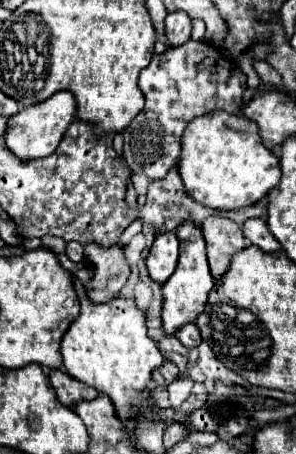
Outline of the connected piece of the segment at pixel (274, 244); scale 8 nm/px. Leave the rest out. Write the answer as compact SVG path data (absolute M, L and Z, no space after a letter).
M258 217L246 219L244 225L242 225L242 233L244 233L244 237L246 237L250 243L258 245L258 247L264 249L264 251L278 251L278 249L280 249L278 241L276 241L274 235L270 233L270 229L268 229L268 225L266 225L264 219L258 219Z

